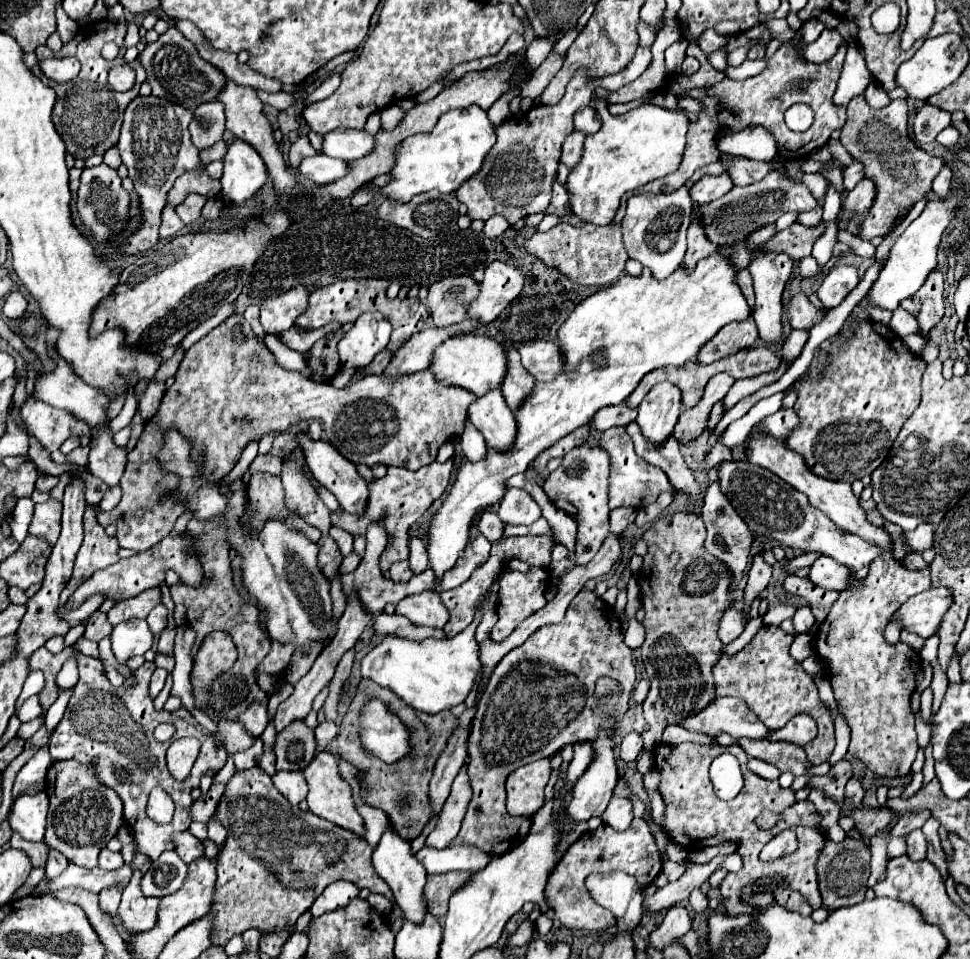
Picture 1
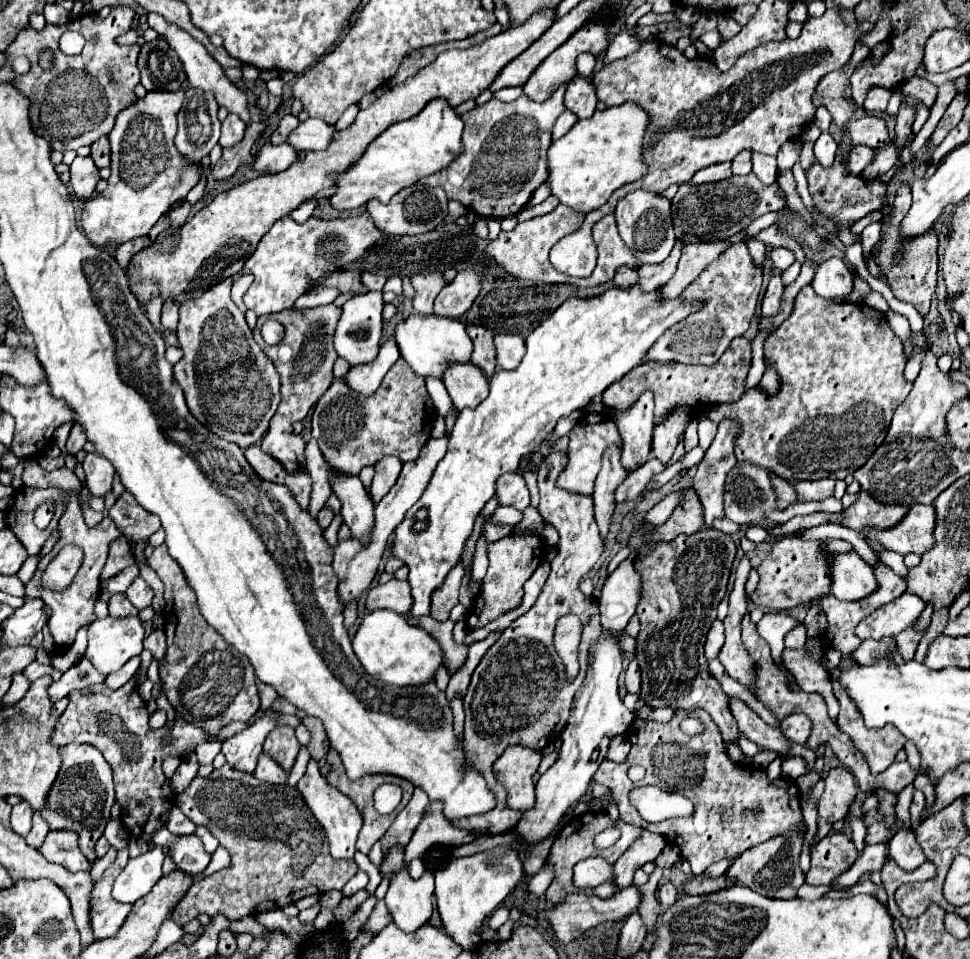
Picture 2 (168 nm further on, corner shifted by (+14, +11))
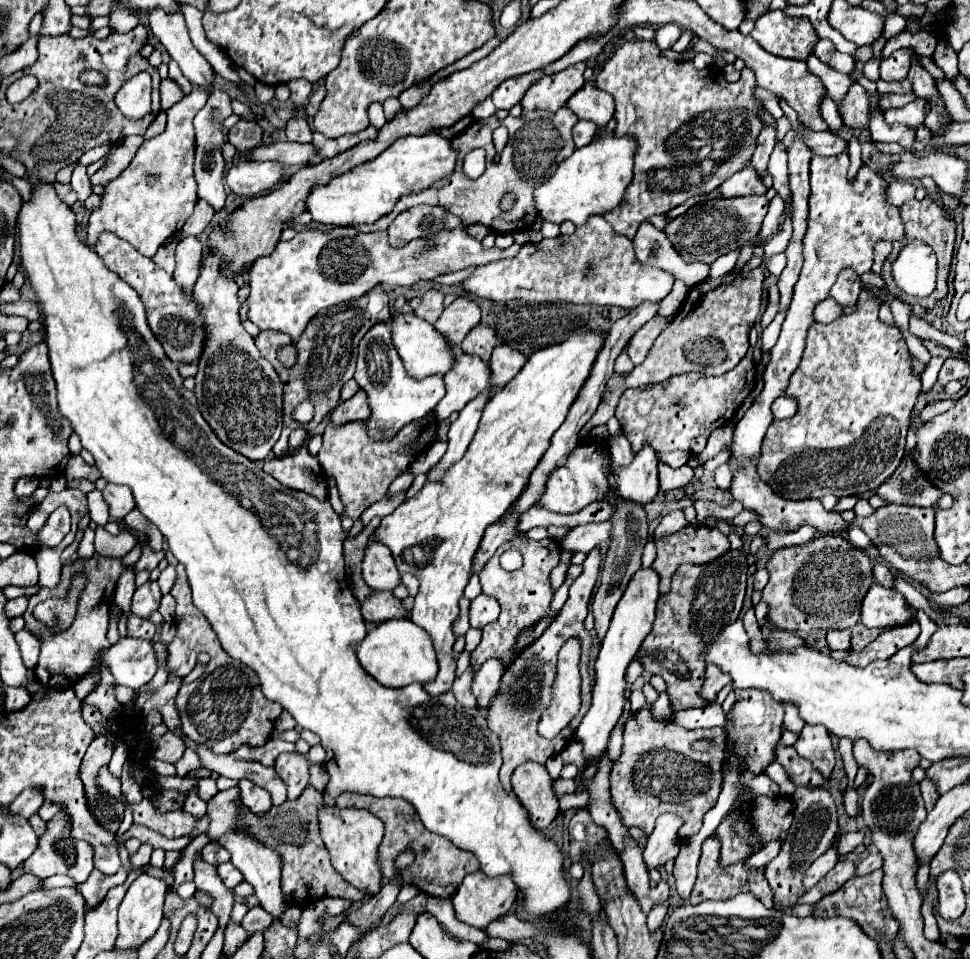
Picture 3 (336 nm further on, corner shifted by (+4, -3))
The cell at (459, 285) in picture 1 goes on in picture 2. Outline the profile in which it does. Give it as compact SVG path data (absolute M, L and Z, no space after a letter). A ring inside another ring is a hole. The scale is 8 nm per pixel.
M432 272L432 274L416 274L416 276L412 276L412 286L416 290L414 310L418 314L422 314L422 316L430 316L432 314L434 298L446 286L442 274L438 274L438 272Z

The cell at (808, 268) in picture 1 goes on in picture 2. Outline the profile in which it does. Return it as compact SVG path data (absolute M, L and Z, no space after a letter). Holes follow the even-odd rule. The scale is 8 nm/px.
M772 248L770 258L778 270L786 270L794 262L794 254L788 248Z

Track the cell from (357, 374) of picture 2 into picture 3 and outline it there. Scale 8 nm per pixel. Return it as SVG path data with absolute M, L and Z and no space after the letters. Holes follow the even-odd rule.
M358 390L350 400L340 402L332 410L330 420L334 424L344 424L344 422L350 422L350 420L366 420L370 414L372 414L372 410L368 408L368 396L364 396L364 392Z

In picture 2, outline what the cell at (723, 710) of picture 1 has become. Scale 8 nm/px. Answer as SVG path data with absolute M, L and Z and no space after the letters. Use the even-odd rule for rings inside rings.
M736 698L730 700L730 710L738 722L738 728L752 742L756 742L762 750L772 750L772 752L780 754L782 758L788 758L790 742L788 742L788 738L784 738L780 728L766 724L756 712L752 712L744 702L740 702Z

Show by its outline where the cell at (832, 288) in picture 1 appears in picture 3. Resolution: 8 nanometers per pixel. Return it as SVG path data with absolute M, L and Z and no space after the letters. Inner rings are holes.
M850 268L848 270L842 270L838 274L838 280L836 284L832 286L830 290L830 296L840 304L840 306L854 306L858 302L858 294L862 290L862 284L858 280L858 274L852 272Z

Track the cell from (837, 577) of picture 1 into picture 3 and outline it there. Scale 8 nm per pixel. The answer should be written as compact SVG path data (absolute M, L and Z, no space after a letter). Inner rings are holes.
M874 582L862 600L860 622L868 628L902 626L914 618L914 614L910 614L906 608L908 604L900 592Z

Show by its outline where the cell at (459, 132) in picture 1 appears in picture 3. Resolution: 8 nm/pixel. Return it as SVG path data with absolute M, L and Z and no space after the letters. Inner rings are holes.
M440 134L398 138L388 150L384 150L368 164L360 164L344 172L326 186L316 186L306 200L306 210L318 224L372 224L380 216L392 212L400 196L422 192L424 188L430 188L432 184L452 176L456 156L458 154L454 152L450 140L442 138Z

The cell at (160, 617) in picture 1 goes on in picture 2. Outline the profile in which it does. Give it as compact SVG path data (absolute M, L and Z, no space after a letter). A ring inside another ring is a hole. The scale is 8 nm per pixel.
M138 576L138 578L134 578L134 582L130 584L130 588L126 590L126 596L128 596L128 600L138 608L138 610L144 610L146 606L150 606L152 604L152 588Z

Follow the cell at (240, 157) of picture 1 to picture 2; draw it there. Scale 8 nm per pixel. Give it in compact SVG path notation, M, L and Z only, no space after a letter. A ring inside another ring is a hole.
M228 114L226 120L222 122L222 136L220 136L220 144L226 146L234 146L244 138L246 132L246 124L236 116L236 114Z

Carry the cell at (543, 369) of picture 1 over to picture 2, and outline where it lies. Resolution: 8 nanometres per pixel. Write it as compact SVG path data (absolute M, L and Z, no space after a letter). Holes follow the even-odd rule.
M498 334L494 336L496 346L496 362L502 370L514 370L524 354L524 340L514 334Z

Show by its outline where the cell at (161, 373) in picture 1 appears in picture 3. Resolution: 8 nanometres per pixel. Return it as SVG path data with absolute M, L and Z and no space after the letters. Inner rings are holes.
M182 238L178 248L176 248L176 270L174 270L174 280L184 288L184 296L192 294L194 282L200 274L200 260L204 256L202 244L198 238Z

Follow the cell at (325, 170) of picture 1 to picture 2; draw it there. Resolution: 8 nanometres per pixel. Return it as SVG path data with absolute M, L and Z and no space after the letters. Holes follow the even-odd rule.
M266 142L260 152L256 154L254 158L254 170L260 172L260 174L272 174L272 172L282 172L286 170L288 166L292 166L298 158L298 152L294 148L290 148L288 144L270 144Z

